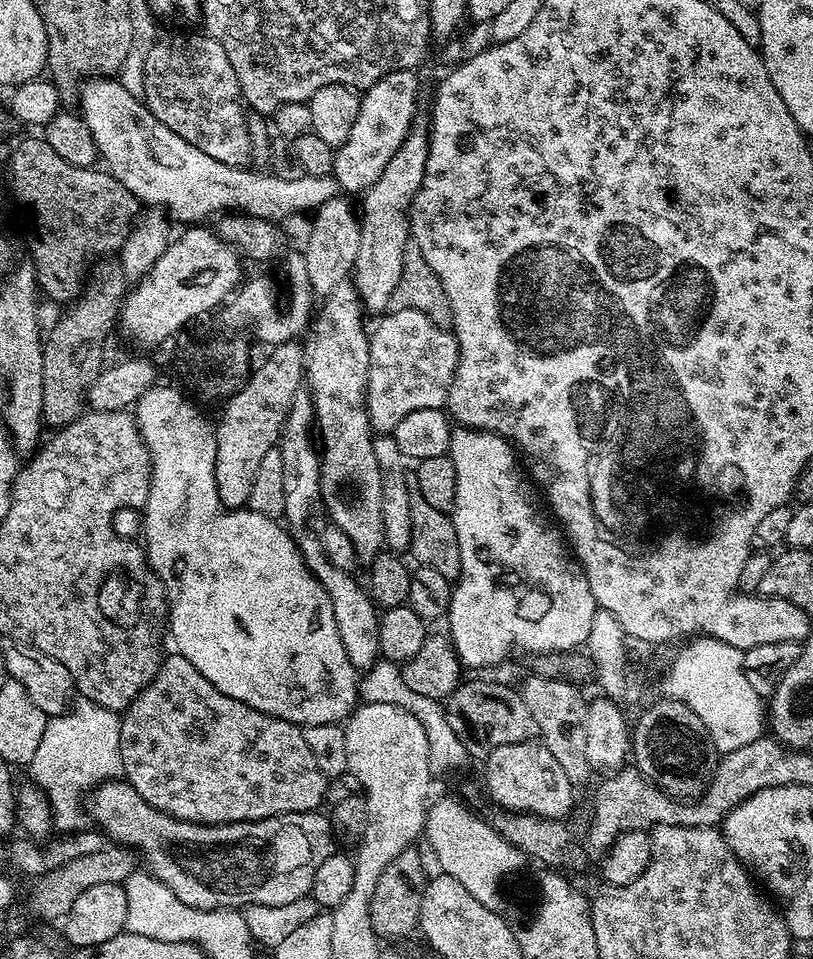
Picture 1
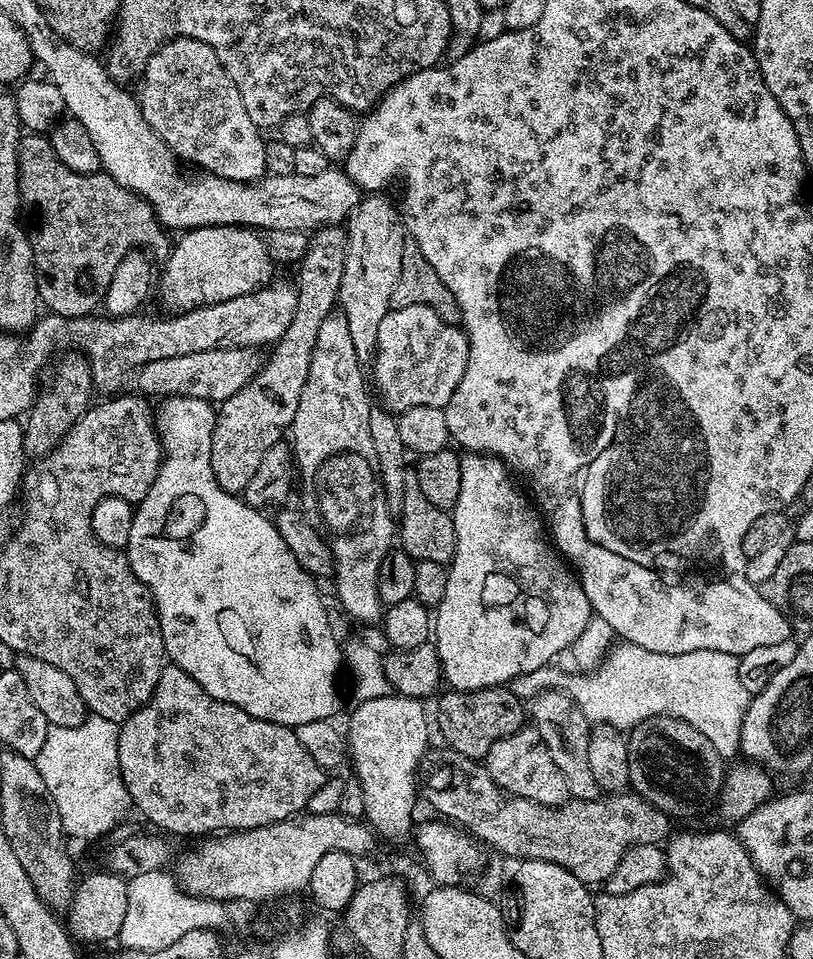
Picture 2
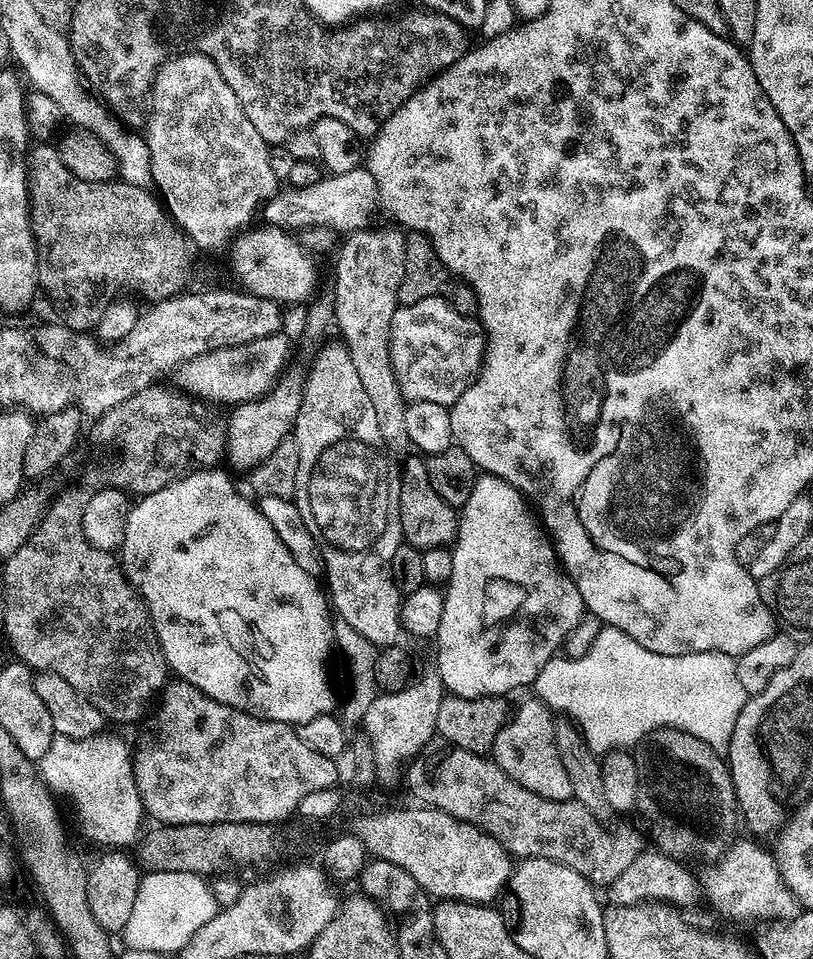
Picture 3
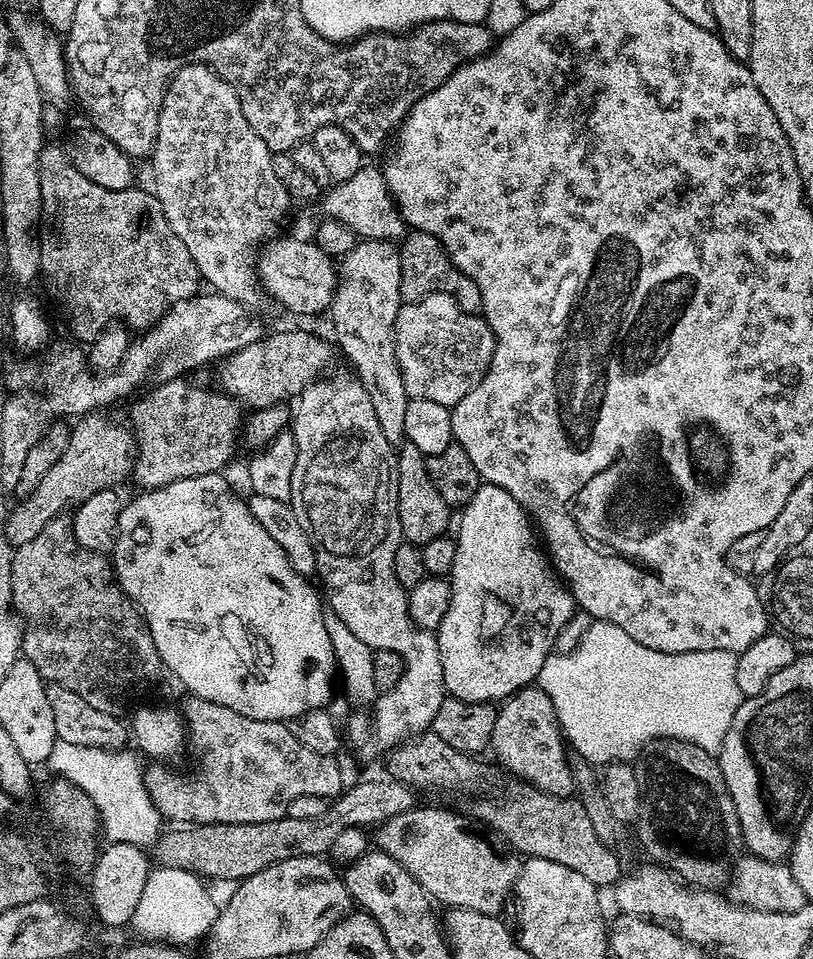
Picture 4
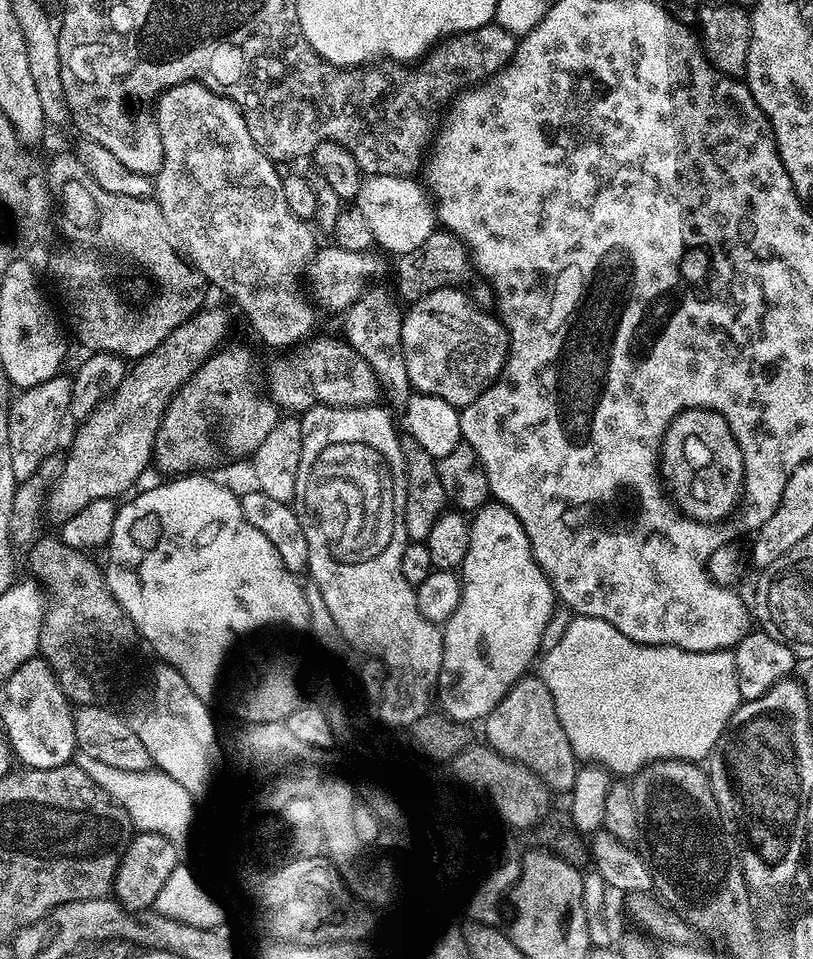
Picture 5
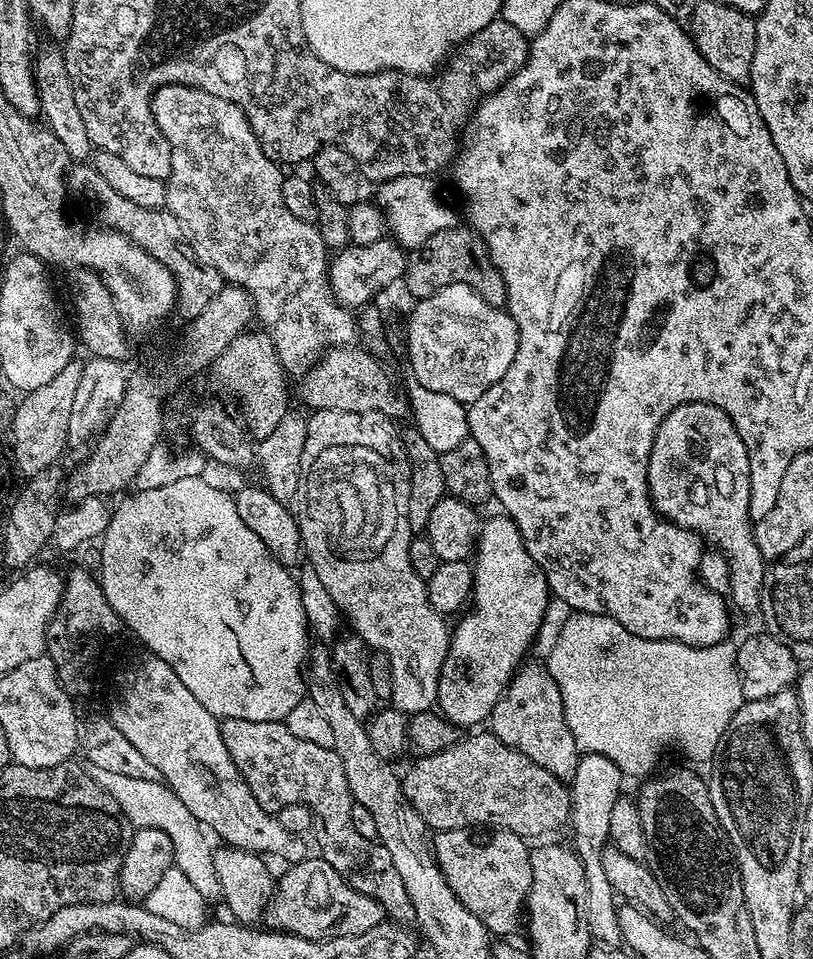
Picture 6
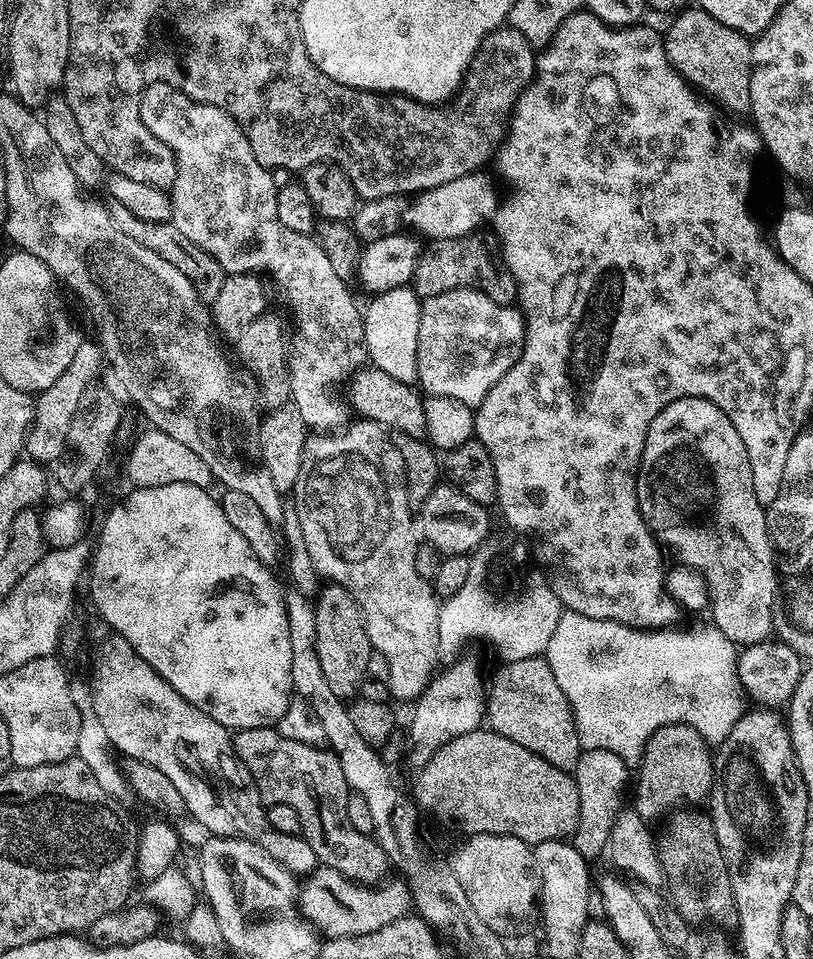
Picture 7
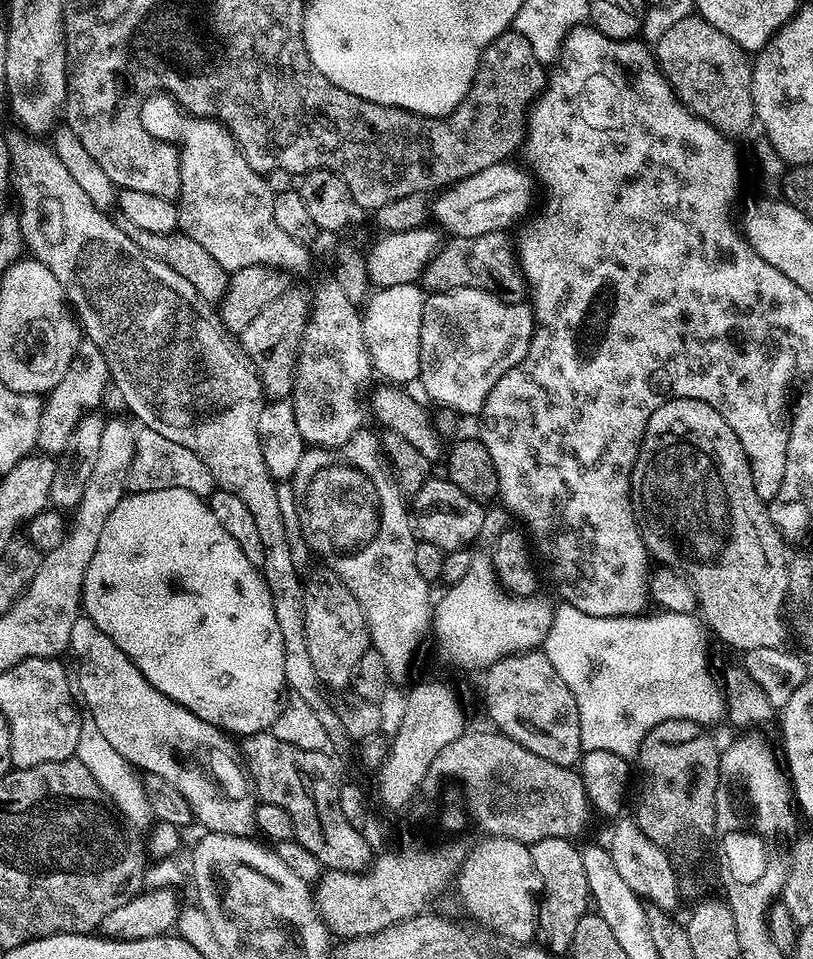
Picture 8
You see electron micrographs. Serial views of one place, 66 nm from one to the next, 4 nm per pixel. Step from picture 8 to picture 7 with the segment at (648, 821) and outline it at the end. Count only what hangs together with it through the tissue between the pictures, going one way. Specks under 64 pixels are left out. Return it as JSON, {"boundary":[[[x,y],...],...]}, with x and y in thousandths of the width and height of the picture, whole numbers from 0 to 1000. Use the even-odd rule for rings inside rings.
{"boundary":[[[820,755],[807,762],[792,779],[785,804],[787,814],[782,818],[780,842],[782,848],[798,857],[806,856],[806,851],[814,847],[830,844],[835,834],[861,834],[878,822],[877,785],[873,778],[846,755]]]}

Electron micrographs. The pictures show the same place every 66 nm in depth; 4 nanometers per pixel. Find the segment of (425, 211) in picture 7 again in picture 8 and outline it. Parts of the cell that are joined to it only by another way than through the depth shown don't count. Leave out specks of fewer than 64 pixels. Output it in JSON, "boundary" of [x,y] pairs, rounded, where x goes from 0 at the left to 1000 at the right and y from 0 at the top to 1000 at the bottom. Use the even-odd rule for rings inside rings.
{"boundary":[[[627,169],[598,173],[598,177],[588,177],[588,181],[574,184],[565,188],[562,192],[554,192],[540,201],[541,204],[529,213],[529,225],[536,228],[544,237],[551,241],[552,247],[557,246],[587,246],[588,244],[603,244],[624,239],[624,234],[630,233],[637,225],[642,224],[649,215],[656,187],[646,179],[632,175]]]}

